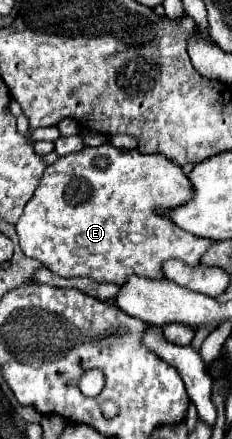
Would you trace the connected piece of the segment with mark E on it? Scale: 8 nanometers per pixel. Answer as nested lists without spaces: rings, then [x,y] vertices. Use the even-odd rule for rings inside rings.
[[[102,144],[98,148],[86,146],[80,152],[62,156],[46,168],[40,186],[16,222],[20,248],[26,256],[40,260],[48,270],[62,278],[86,276],[94,282],[110,282],[118,286],[122,286],[128,276],[164,280],[164,262],[180,260],[188,266],[198,266],[208,246],[212,246],[212,242],[184,232],[168,216],[158,212],[160,208],[182,206],[192,200],[192,194],[192,182],[182,172],[182,166],[168,162],[164,154],[152,156],[138,150],[118,150],[112,144]]]

